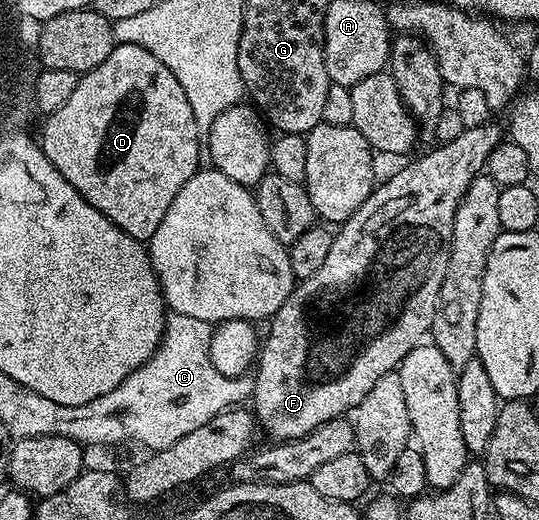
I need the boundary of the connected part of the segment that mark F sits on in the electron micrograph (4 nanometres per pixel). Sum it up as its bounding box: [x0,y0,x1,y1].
[250,120,502,442]

